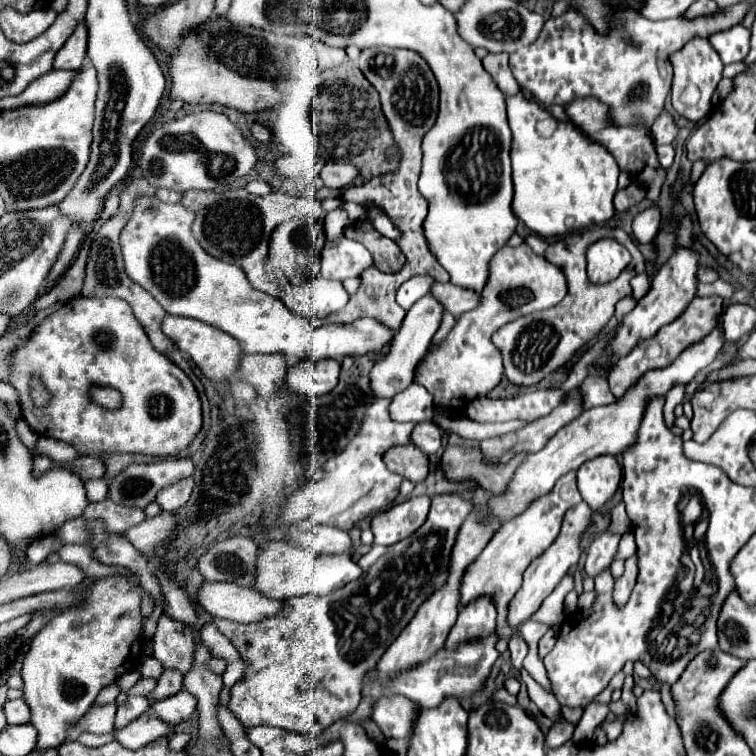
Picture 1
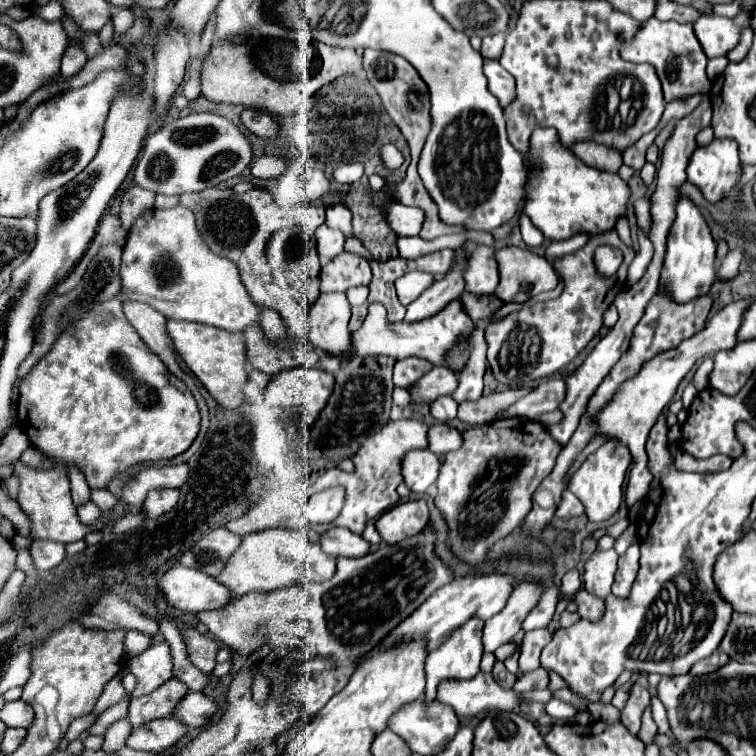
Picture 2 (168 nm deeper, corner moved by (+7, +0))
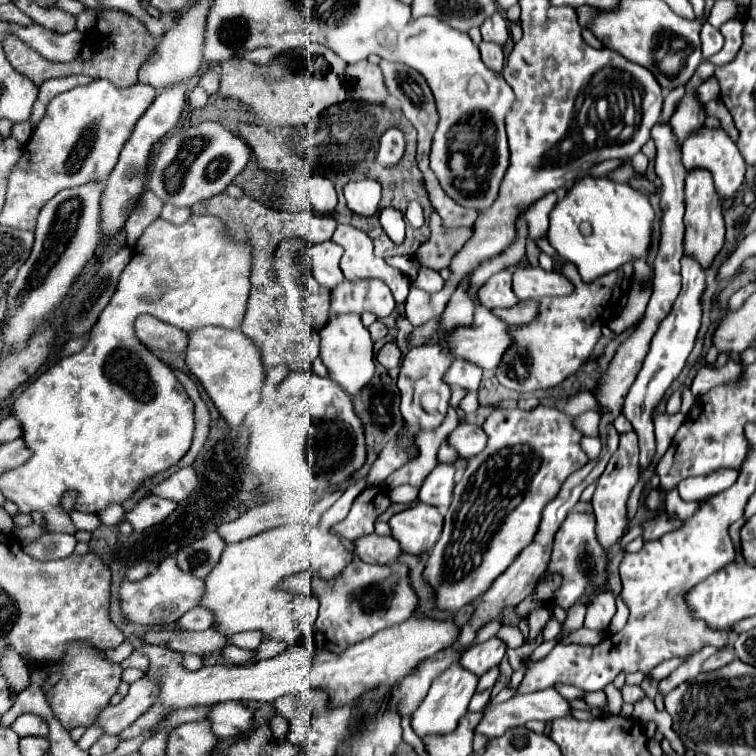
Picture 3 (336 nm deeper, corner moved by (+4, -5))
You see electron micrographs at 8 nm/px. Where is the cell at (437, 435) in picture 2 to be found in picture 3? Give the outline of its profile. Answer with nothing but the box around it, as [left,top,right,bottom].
[449,423,487,459]

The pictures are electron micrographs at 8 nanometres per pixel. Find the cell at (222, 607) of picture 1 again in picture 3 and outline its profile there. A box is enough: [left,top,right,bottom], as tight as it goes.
[119,557,203,627]

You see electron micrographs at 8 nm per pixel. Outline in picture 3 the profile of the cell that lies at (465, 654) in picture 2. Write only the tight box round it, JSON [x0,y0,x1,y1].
[411,663,477,737]

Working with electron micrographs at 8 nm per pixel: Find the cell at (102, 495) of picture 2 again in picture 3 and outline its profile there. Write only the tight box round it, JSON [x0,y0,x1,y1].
[99,505,125,525]

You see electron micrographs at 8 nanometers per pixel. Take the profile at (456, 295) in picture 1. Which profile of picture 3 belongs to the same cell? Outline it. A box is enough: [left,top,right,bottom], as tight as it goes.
[493,299,539,325]

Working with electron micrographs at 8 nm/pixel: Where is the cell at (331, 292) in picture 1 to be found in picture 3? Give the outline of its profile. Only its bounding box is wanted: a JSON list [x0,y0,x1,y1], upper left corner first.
[321,315,375,397]

